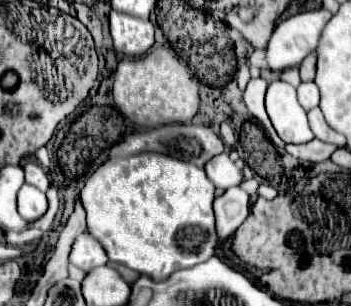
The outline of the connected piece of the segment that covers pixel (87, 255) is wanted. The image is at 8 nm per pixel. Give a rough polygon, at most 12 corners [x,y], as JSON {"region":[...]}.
{"region":[[91,234],[77,236],[69,260],[89,272],[105,266],[107,254]]}

